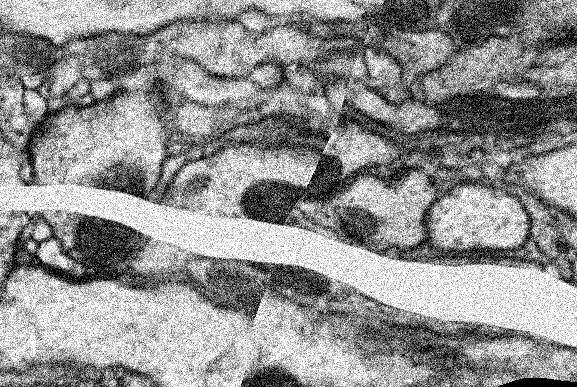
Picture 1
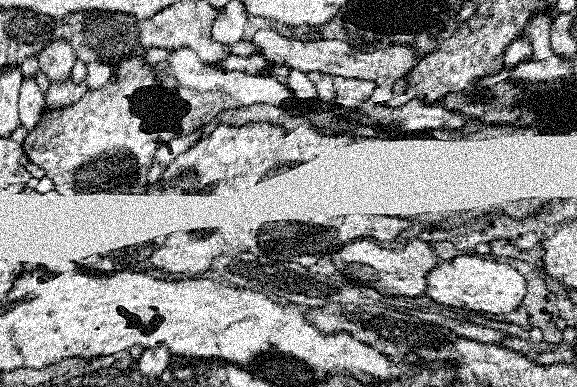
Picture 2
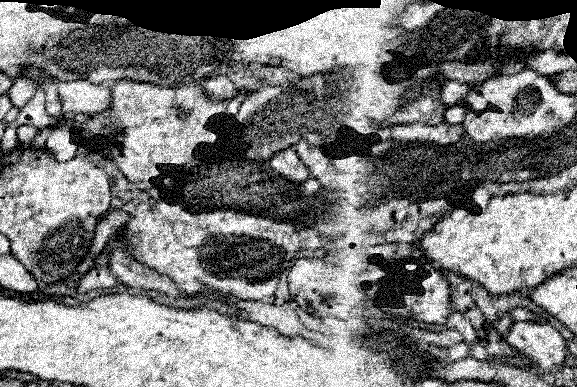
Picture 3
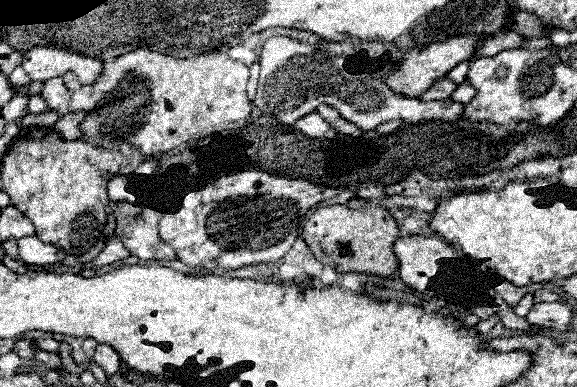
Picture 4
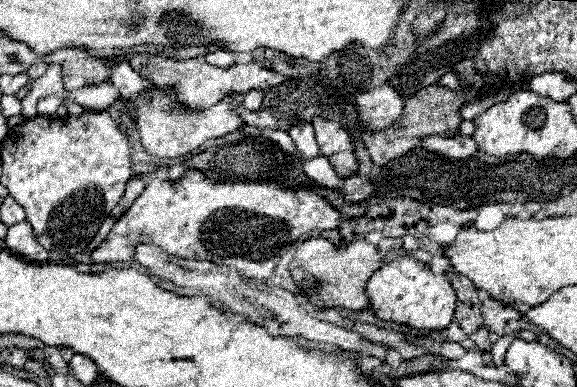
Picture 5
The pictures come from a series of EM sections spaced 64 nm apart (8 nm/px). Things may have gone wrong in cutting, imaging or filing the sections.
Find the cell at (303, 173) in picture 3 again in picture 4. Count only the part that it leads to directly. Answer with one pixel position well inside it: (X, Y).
(314, 125)

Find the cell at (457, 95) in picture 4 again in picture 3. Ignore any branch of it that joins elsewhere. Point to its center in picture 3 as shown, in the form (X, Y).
(456, 114)

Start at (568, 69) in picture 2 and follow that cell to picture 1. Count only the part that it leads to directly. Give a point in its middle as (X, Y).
(527, 91)

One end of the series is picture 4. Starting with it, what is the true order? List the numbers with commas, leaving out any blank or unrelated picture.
4, 3, 5, 1, 2

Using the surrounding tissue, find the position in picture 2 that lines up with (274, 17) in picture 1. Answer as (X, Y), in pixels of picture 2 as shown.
(261, 15)

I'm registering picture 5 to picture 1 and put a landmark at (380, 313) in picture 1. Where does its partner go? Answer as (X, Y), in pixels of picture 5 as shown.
(330, 337)

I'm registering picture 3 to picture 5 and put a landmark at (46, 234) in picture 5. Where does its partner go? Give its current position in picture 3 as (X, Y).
(33, 264)

